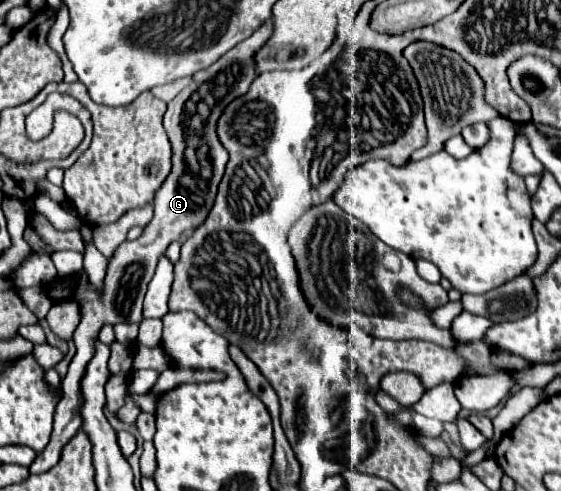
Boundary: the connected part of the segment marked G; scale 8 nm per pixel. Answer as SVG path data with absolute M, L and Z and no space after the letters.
M272 19L264 21L262 27L252 37L248 37L246 41L238 43L234 49L224 53L208 69L198 71L192 77L192 83L168 103L168 111L164 115L164 129L172 143L172 171L168 173L162 187L156 191L154 219L146 225L142 237L136 241L120 243L116 251L112 253L112 257L108 259L108 269L106 269L102 291L98 291L98 287L92 283L80 285L76 289L76 295L78 295L76 301L78 305L82 305L80 307L82 321L74 333L74 343L78 351L68 367L68 375L62 379L64 395L54 415L54 431L52 431L50 445L42 453L38 453L38 457L30 465L30 473L44 473L52 469L60 461L62 447L82 427L80 381L94 353L94 341L98 339L100 329L104 325L116 325L122 321L132 323L132 321L142 319L142 301L146 295L146 287L154 277L158 257L166 251L166 247L174 239L180 239L180 237L184 239L188 233L192 233L194 227L198 227L210 213L218 183L228 163L228 151L222 147L216 135L216 123L224 107L250 89L252 81L256 79L254 55L270 39L270 35L272 35Z

